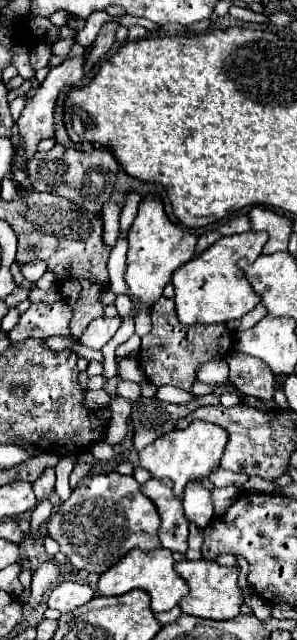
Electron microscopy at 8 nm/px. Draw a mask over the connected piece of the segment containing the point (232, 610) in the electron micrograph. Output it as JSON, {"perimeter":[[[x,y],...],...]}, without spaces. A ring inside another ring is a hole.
{"perimeter":[[[200,559],[200,561],[180,561],[174,565],[174,569],[182,579],[186,579],[190,587],[188,595],[180,601],[182,613],[202,619],[216,619],[216,621],[232,619],[240,613],[240,607],[244,603],[244,593],[238,587],[240,567],[222,567],[216,561]]]}

